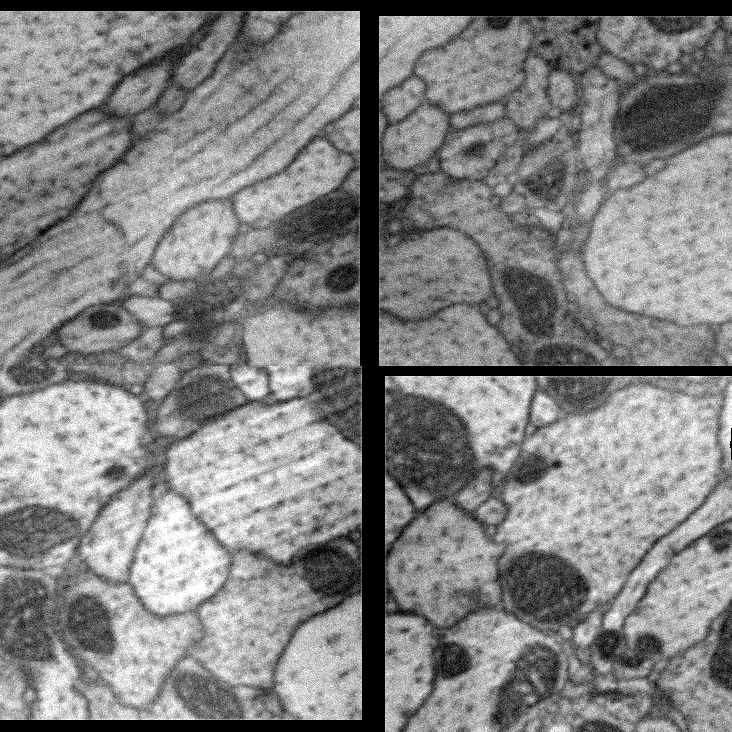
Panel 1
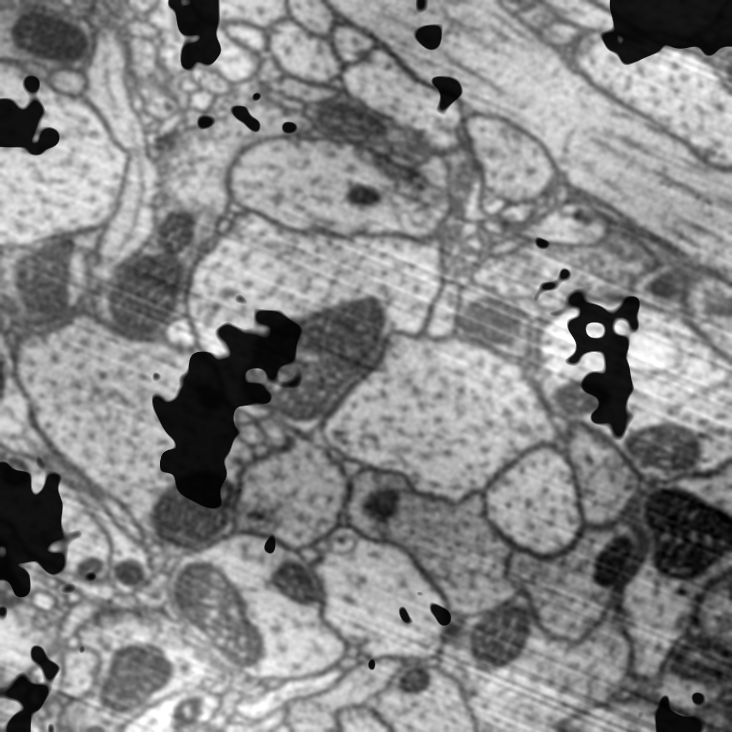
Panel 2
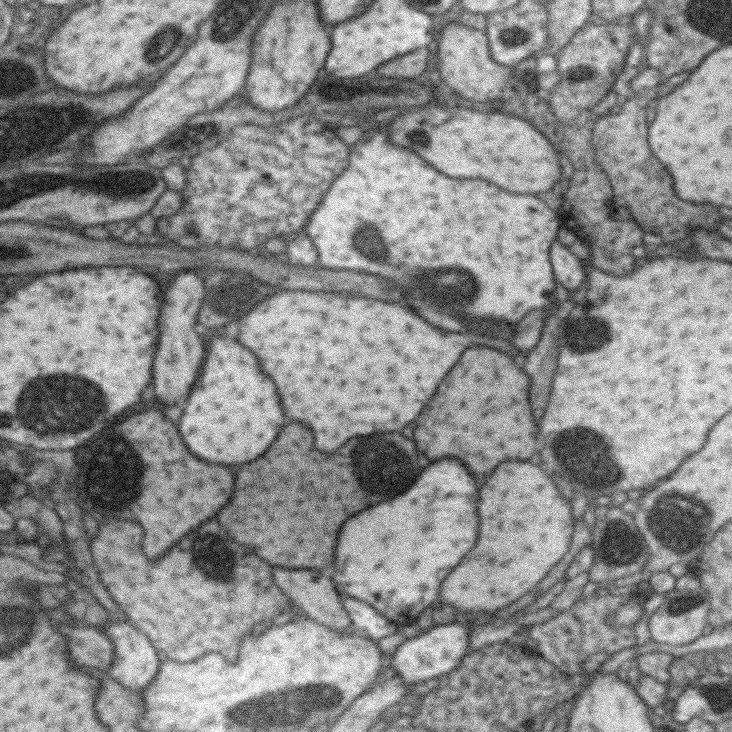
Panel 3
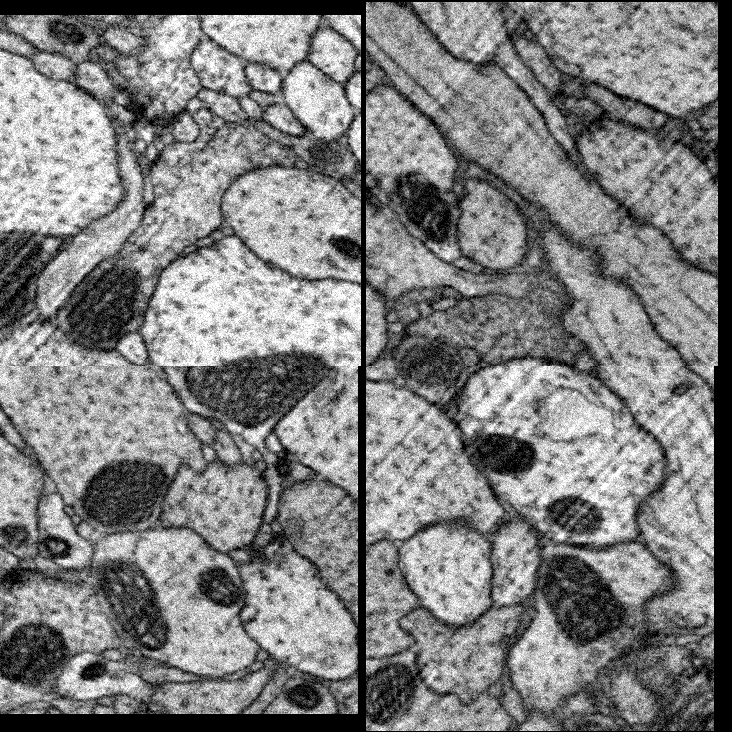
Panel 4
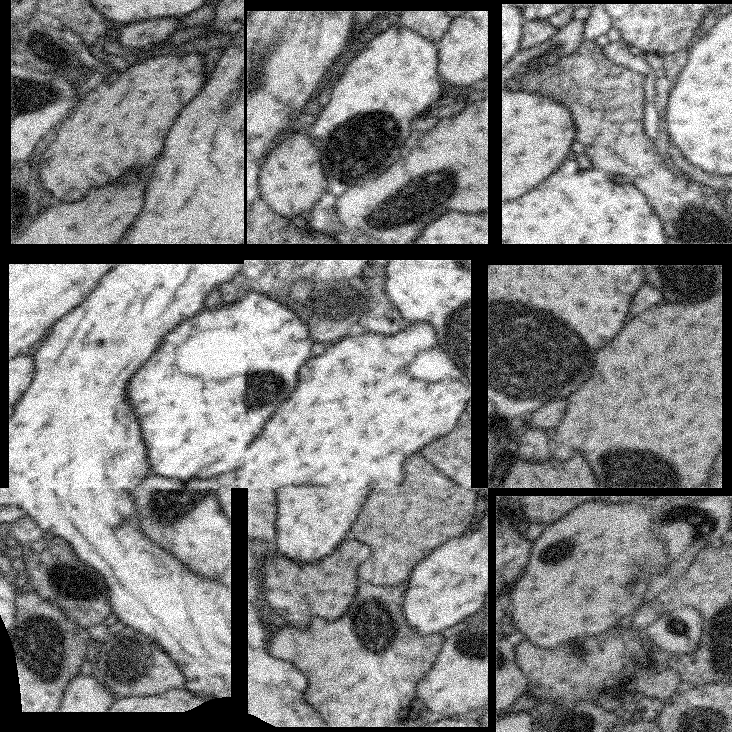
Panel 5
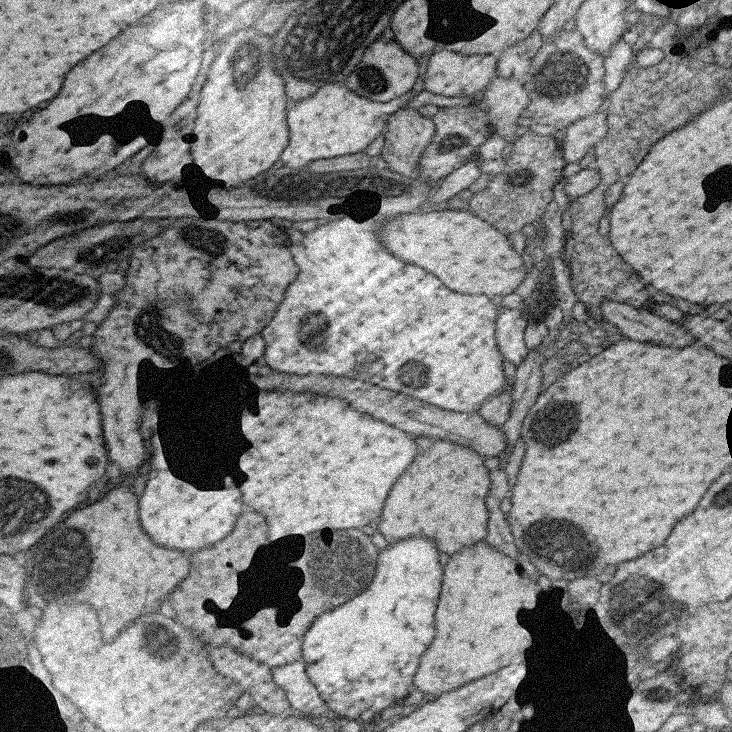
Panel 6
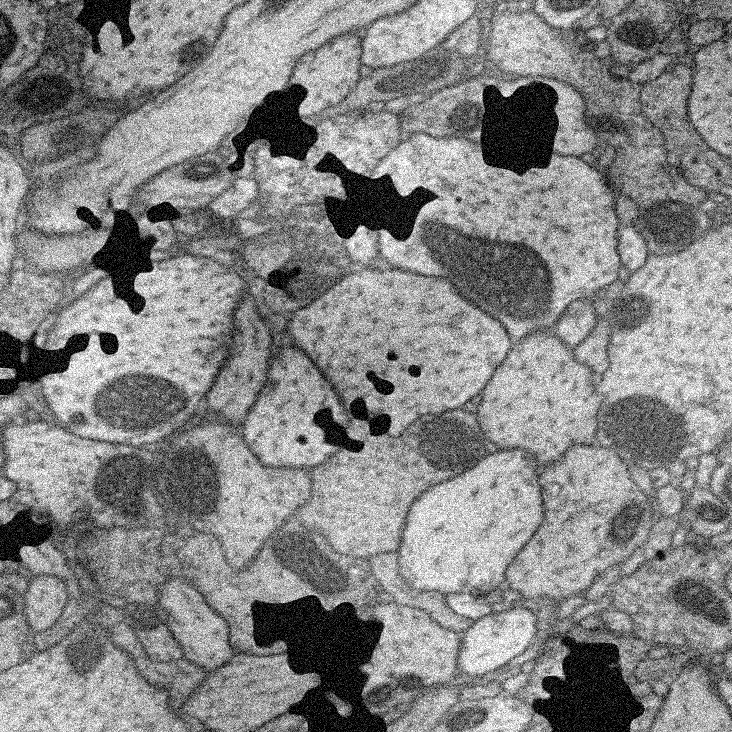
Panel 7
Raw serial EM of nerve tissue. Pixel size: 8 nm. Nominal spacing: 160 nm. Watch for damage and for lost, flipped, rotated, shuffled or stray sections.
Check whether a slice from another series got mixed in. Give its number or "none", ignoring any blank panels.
none

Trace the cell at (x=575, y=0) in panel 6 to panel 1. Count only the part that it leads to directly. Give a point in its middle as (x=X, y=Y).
(x=530, y=101)

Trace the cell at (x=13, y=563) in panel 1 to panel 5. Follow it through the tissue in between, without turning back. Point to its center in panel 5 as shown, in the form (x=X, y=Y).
(x=223, y=388)

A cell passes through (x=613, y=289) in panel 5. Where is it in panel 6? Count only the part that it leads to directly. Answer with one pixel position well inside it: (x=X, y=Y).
(x=354, y=312)

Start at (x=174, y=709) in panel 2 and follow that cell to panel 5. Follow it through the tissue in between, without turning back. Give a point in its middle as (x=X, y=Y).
(x=678, y=633)

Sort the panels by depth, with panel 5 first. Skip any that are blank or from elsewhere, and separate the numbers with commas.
5, 4, 2, 1, 7, 3, 6

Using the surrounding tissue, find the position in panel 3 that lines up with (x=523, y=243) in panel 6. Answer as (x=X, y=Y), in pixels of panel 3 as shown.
(x=568, y=146)

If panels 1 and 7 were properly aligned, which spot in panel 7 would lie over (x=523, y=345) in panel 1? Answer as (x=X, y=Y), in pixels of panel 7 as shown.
(x=625, y=191)

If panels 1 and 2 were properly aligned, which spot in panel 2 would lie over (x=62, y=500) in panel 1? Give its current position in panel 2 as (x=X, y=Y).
(x=648, y=419)

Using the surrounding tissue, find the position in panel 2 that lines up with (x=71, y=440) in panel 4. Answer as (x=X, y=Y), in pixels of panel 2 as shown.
(x=134, y=473)

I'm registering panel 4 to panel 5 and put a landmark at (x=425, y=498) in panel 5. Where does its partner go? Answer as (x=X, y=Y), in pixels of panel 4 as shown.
(x=349, y=556)

